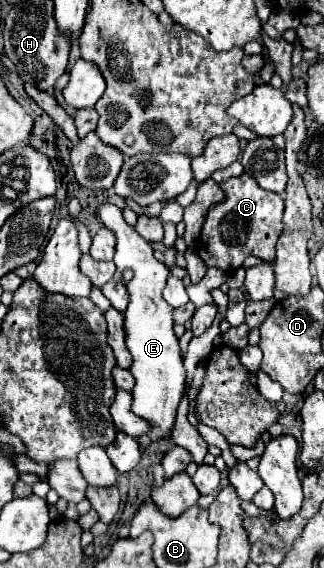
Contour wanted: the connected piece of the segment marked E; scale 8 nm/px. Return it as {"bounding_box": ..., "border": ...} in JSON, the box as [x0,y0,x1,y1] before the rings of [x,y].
{"bounding_box":[97,202,185,436],"border":[[[105,202],[97,216],[101,224],[111,230],[117,238],[115,246],[115,266],[117,270],[131,270],[133,278],[127,282],[129,292],[129,308],[125,312],[125,344],[133,356],[131,374],[135,378],[133,388],[133,412],[145,418],[151,426],[159,424],[163,434],[169,436],[169,430],[175,422],[177,404],[185,392],[185,368],[183,356],[179,350],[179,340],[173,332],[173,308],[163,300],[161,292],[169,278],[169,268],[153,256],[153,248],[141,234],[137,234],[135,226],[127,224],[121,208]]]}

